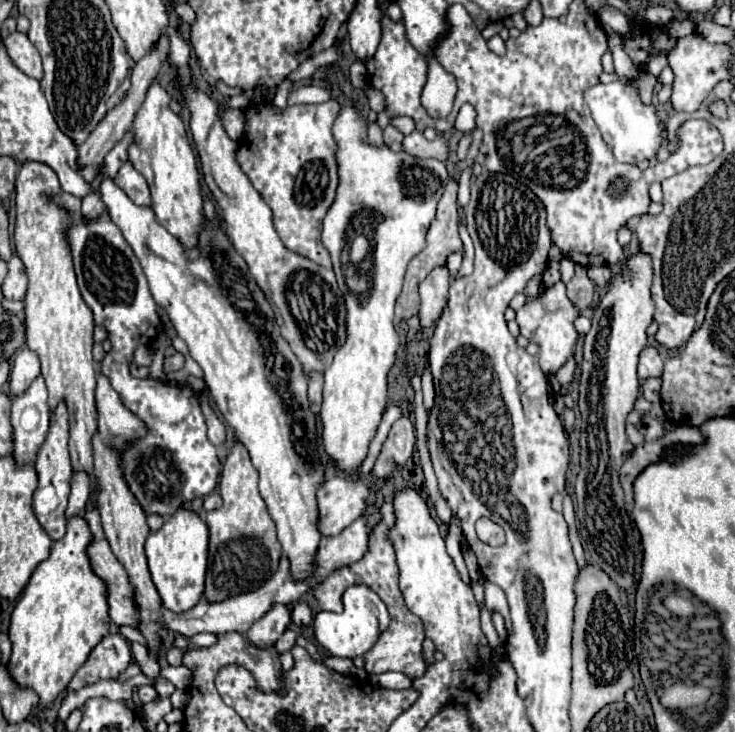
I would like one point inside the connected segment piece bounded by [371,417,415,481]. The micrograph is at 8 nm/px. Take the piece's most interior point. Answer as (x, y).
(398, 446)

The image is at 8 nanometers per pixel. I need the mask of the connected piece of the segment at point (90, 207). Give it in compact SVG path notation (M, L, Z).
M87 193L85 197L83 197L83 207L81 207L81 213L85 215L85 217L99 217L101 213L103 213L103 207L105 205L101 205L101 197L97 197L97 193Z

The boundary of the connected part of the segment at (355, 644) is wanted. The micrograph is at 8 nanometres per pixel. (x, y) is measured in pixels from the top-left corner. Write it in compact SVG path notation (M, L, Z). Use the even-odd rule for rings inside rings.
M351 585L345 589L341 601L343 601L343 611L333 613L321 609L315 619L313 619L313 639L315 643L325 649L333 657L361 657L365 651L373 647L373 643L379 637L379 623L375 613L369 609L369 587L367 585Z

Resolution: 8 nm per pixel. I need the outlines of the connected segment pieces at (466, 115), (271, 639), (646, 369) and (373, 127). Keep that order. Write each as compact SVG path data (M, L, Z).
M463 105L457 119L455 119L455 129L461 133L471 133L475 129L475 111L471 105Z
M273 605L273 609L265 617L253 623L253 627L245 633L245 637L249 637L253 645L275 645L279 635L287 629L289 621L291 621L289 607Z
M647 345L641 351L641 355L639 355L639 369L637 371L639 371L641 379L647 379L647 377L663 373L663 359L661 359L661 353L659 353L657 347Z
M373 122L368 127L368 136L367 141L371 145L381 146L385 145L385 141L383 141L382 129L377 125L376 122Z

